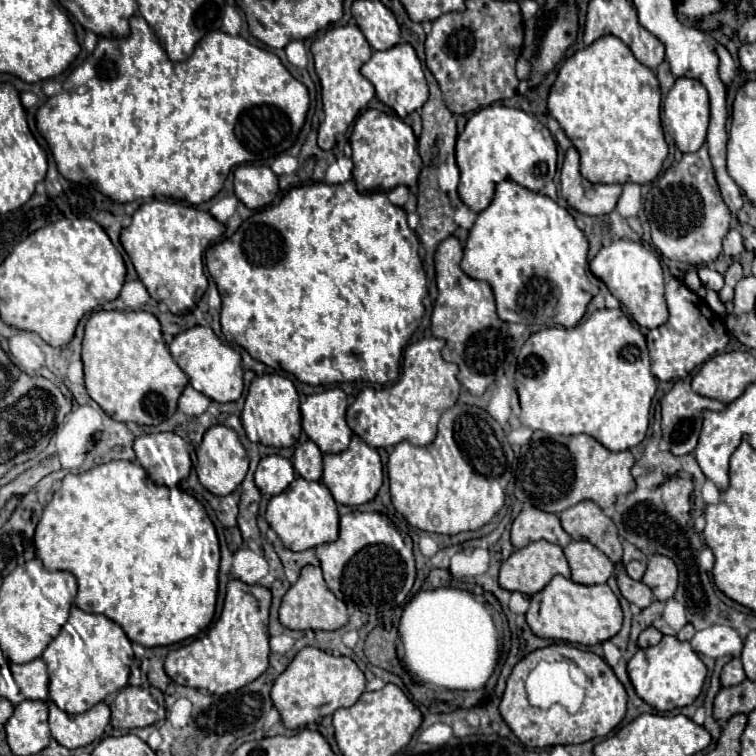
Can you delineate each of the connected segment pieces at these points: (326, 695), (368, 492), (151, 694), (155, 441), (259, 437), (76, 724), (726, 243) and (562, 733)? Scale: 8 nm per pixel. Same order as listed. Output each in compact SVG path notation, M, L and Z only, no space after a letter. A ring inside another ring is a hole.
M317 647L301 649L289 667L275 679L271 701L287 729L299 729L315 723L325 715L333 715L339 707L351 707L365 691L365 675L349 657L335 657Z
M353 435L347 451L323 457L321 483L331 491L333 499L341 505L361 505L371 501L383 483L383 465L375 447L369 447L361 437Z
M123 687L111 705L111 725L117 729L149 727L165 719L163 693L155 687Z
M149 433L135 439L135 455L155 485L175 487L189 477L189 443L175 433Z
M271 373L255 377L249 385L245 407L241 413L241 423L249 441L263 443L271 447L291 447L301 435L301 413L299 413L299 395L291 379Z
M47 701L47 705L51 737L67 749L85 747L101 739L109 723L109 707L105 703L97 703L81 715L69 715L61 711L53 701Z
M731 229L723 239L723 253L729 257L737 257L741 255L741 251L743 251L743 237L739 235L739 231Z
M559 643L559 645L549 645L543 649L537 649L533 653L529 653L527 657L523 657L511 671L509 679L507 679L507 687L499 705L501 717L505 719L505 723L511 727L511 731L517 735L517 739L525 745L525 747L553 747L553 745L569 745L569 743L585 743L591 741L595 737L605 737L609 735L625 717L625 709L627 709L627 693L625 687L621 685L621 681L615 677L613 669L595 653L591 651L583 651L577 649L573 645L567 643ZM565 659L571 667L571 673L575 677L577 685L585 687L585 703L581 707L581 711L577 711L575 715L567 713L561 705L553 705L549 711L531 707L527 701L527 693L525 693L525 677L529 675L529 671L539 663L539 661L559 661Z

